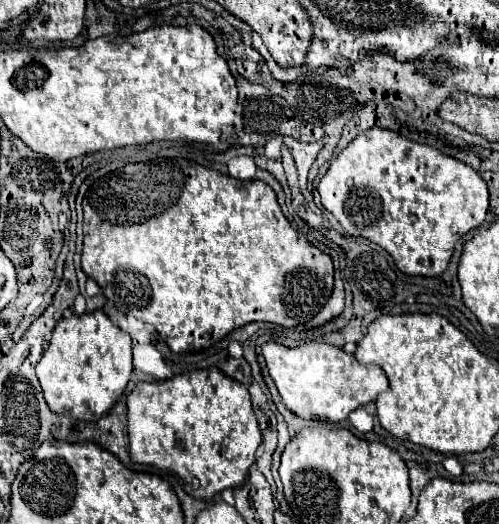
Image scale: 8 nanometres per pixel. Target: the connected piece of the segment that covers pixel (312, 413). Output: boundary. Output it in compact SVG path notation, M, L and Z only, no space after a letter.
M269 341L261 349L283 405L301 419L327 419L331 423L343 421L351 411L375 401L379 393L389 389L389 379L381 367L361 365L353 355L327 343L305 343L289 349Z

